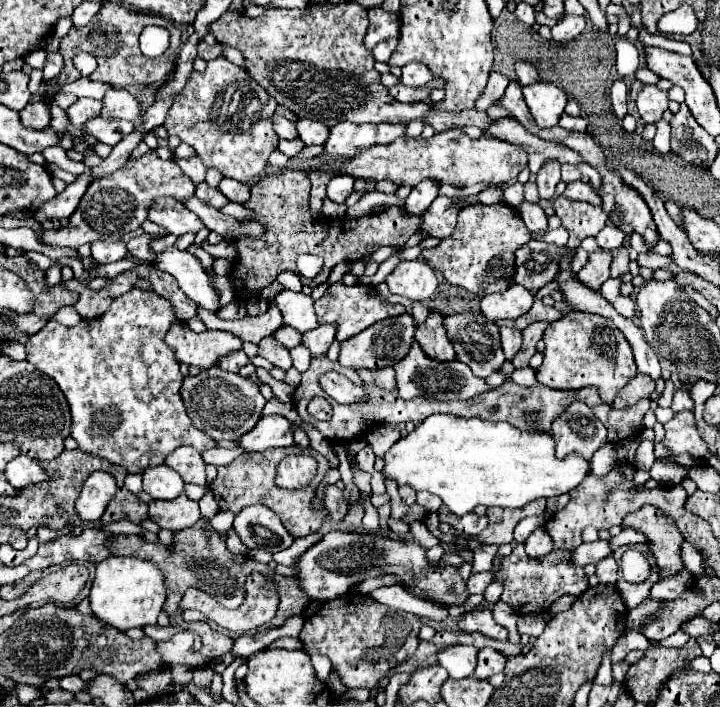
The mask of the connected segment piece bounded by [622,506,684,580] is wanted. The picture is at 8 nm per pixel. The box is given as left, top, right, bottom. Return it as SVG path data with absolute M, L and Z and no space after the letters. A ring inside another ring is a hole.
M644 506L638 512L628 514L622 522L622 528L632 528L648 538L648 550L652 552L654 562L660 568L662 580L684 570L684 562L680 556L684 538L678 532L676 524L658 508Z

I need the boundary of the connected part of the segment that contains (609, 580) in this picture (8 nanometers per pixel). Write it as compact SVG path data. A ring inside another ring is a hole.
M606 556L604 560L600 560L596 564L596 576L600 580L600 584L616 584L616 560L612 556Z

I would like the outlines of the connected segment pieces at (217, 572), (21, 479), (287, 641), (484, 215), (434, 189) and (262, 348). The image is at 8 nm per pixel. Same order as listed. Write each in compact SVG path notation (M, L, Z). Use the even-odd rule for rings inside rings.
M202 518L198 520L192 528L186 528L182 532L174 534L174 552L170 554L160 542L150 544L140 536L120 536L114 540L110 546L112 554L116 556L136 556L144 560L152 560L164 574L164 586L166 586L166 604L164 612L166 614L176 614L180 610L180 600L188 588L200 588L214 596L220 604L228 608L240 606L244 598L244 580L252 572L262 572L262 574L274 574L268 564L254 562L242 554L232 554L226 544L218 538L218 534L210 528L208 520Z
M20 454L8 462L8 468L4 468L4 476L6 476L8 484L12 484L16 490L48 480L48 474L44 472L44 468L36 460L28 458L24 454Z
M285 636L277 639L269 646L269 648L284 648L287 650L294 650L302 648L302 643L300 642L300 639Z
M472 204L460 210L452 236L444 238L436 248L422 250L422 256L432 268L438 268L450 284L462 286L474 294L492 294L514 284L512 276L516 272L516 250L528 244L530 238L532 234L528 232L520 212L512 206Z
M424 180L424 182L420 182L418 186L412 188L410 196L406 198L404 210L410 216L420 216L428 208L428 204L432 204L432 200L436 196L438 196L438 184L432 182L432 180Z
M272 336L264 338L264 340L258 344L258 354L260 354L262 358L266 358L268 362L272 362L274 366L282 368L282 370L288 370L288 368L292 366L292 360L290 360L288 350L286 350L282 344L278 344Z

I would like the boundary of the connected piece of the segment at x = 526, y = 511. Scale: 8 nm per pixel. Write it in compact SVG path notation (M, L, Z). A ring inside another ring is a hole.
M534 500L532 504L526 504L524 508L488 508L488 528L480 532L476 538L480 538L486 544L506 544L512 542L512 532L516 524L522 518L542 514L546 510L546 500Z

